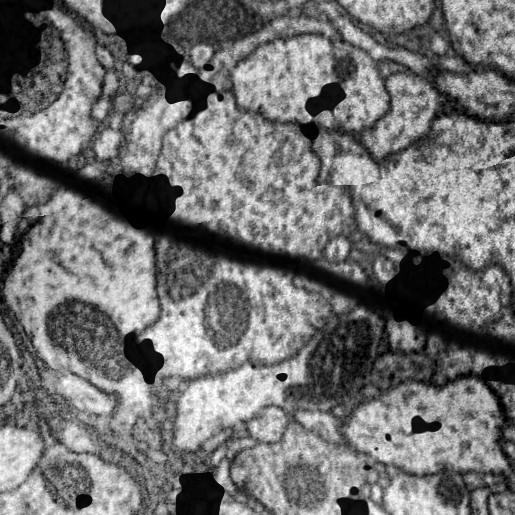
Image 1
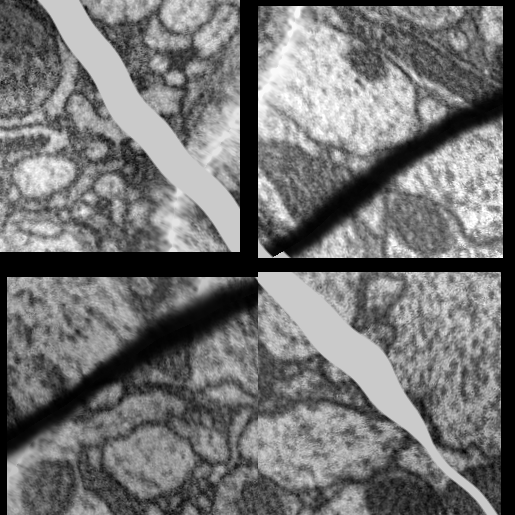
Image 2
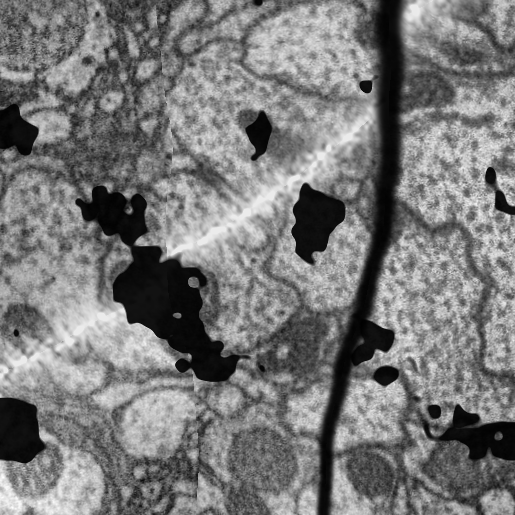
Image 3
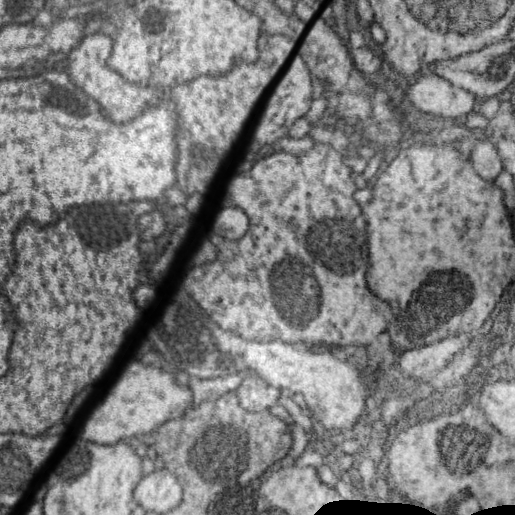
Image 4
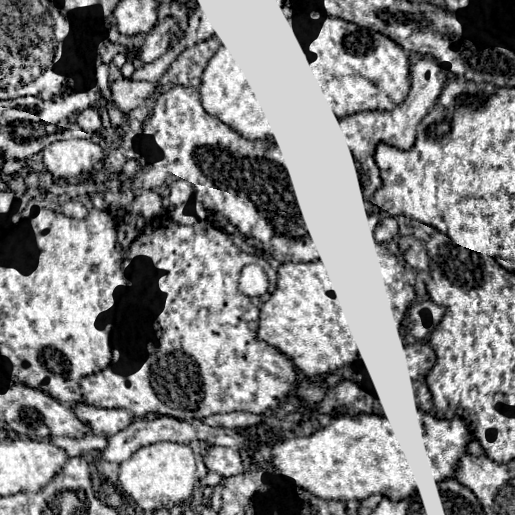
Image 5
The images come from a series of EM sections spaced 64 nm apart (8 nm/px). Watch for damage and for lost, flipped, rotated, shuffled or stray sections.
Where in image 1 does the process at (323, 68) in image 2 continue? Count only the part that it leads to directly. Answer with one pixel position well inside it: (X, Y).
(305, 80)

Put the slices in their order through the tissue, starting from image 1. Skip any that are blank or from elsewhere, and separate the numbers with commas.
1, 4, 3, 5, 2

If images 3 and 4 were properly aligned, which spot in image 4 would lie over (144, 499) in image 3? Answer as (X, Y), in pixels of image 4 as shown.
(346, 473)

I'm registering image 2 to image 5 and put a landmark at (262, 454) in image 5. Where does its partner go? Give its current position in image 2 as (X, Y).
(253, 441)

